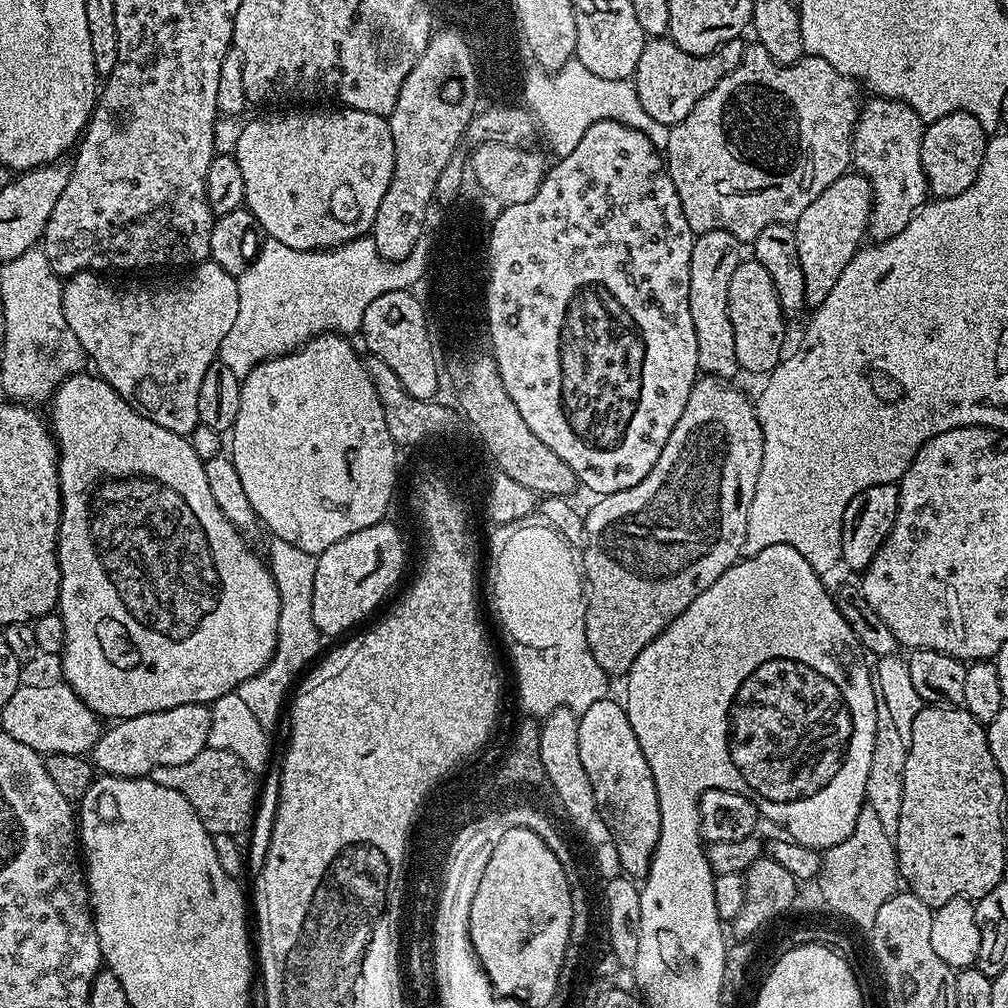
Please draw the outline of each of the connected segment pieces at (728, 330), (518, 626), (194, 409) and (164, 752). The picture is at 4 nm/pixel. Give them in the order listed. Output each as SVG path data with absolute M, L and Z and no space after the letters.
M710 230L699 233L692 241L692 253L690 254L690 318L694 318L694 334L698 334L698 362L700 372L721 378L732 378L735 372L741 371L738 362L738 354L734 354L734 326L730 326L730 310L728 299L730 298L730 277L739 266L742 259L742 242L734 238L726 230Z
M536 518L527 520L515 520L509 524L497 524L491 529L492 537L488 540L488 548L486 544L486 572L488 568L488 592L492 595L492 608L496 611L496 620L504 627L504 632L517 644L518 647L512 652L512 664L516 667L516 688L520 691L520 704L525 708L527 715L532 718L543 718L550 715L554 710L559 708L568 708L574 713L582 713L590 706L594 706L594 702L605 699L609 695L608 683L610 677L607 672L602 670L602 666L598 666L598 662L594 662L594 658L590 654L590 646L586 642L586 630L584 629L584 602L586 599L586 585L582 579L581 569L578 567L578 552L573 545L569 544L566 538L562 538L562 534L558 534L558 530L554 530L549 524L541 522Z
M207 259L203 264L197 264L187 273L185 280L180 280L177 284L172 284L169 288L132 288L129 292L123 292L120 288L115 288L112 284L100 284L102 280L99 272L79 272L67 277L63 281L62 311L66 316L66 323L73 330L74 335L81 343L85 357L92 362L96 368L100 379L105 380L127 402L138 414L150 418L150 422L158 422L158 426L170 430L179 436L191 437L197 425L200 424L198 418L198 390L202 390L202 378L206 370L210 370L212 364L217 363L222 346L222 338L230 334L230 326L234 326L234 318L238 318L238 279L231 276L222 266L218 266L212 259Z
M191 704L174 706L170 710L158 710L154 714L138 714L134 718L109 723L92 748L90 759L95 771L106 776L135 780L151 777L152 772L158 770L158 766L182 766L182 762L190 762L190 758L202 754L202 750L208 747L211 717L212 709L209 705Z

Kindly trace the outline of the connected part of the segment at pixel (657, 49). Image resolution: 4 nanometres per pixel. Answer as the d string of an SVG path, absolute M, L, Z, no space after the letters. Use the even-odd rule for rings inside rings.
M670 38L649 39L642 50L642 58L638 58L634 77L638 102L642 102L646 114L650 114L650 118L655 118L658 122L669 126L682 122L686 118L686 114L690 114L690 110L694 110L694 106L698 106L698 102L703 96L710 94L710 90L714 90L714 86L718 86L718 82L722 82L722 78L726 78L726 74L730 74L730 70L734 70L734 66L738 66L738 62L742 62L745 47L743 39L731 40L718 46L716 52L705 56L695 56L686 54L686 50L682 50Z

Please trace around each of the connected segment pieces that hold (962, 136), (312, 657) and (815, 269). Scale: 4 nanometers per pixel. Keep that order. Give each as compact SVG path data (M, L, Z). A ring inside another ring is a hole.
M954 112L929 123L920 143L922 170L928 179L929 193L945 200L954 194L962 194L962 190L970 190L978 178L978 170L982 170L982 158L988 149L989 139L989 133L974 114Z
M276 537L269 539L266 555L272 576L279 592L279 620L276 635L275 653L261 672L239 685L237 692L242 702L253 711L254 718L264 728L273 729L287 701L288 693L297 678L319 657L322 637L314 626L313 600L314 577L317 570L317 556L307 554L298 546Z
M846 174L838 182L830 182L796 220L794 231L798 242L798 262L802 262L802 278L806 280L805 305L826 302L826 294L834 290L834 282L846 270L862 247L872 213L872 187L865 176Z

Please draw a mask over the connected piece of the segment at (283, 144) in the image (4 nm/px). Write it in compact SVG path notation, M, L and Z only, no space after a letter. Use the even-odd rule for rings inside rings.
M343 106L337 109L337 112L284 112L281 116L260 116L249 124L245 123L240 129L234 155L238 167L242 169L242 179L246 185L244 204L248 211L254 214L256 223L271 239L282 242L282 246L290 246L299 252L323 252L325 248L336 248L351 240L367 237L372 231L378 206L382 206L382 194L386 194L390 186L390 178L394 174L394 138L390 134L387 119L378 114L370 114L366 110L354 110Z

